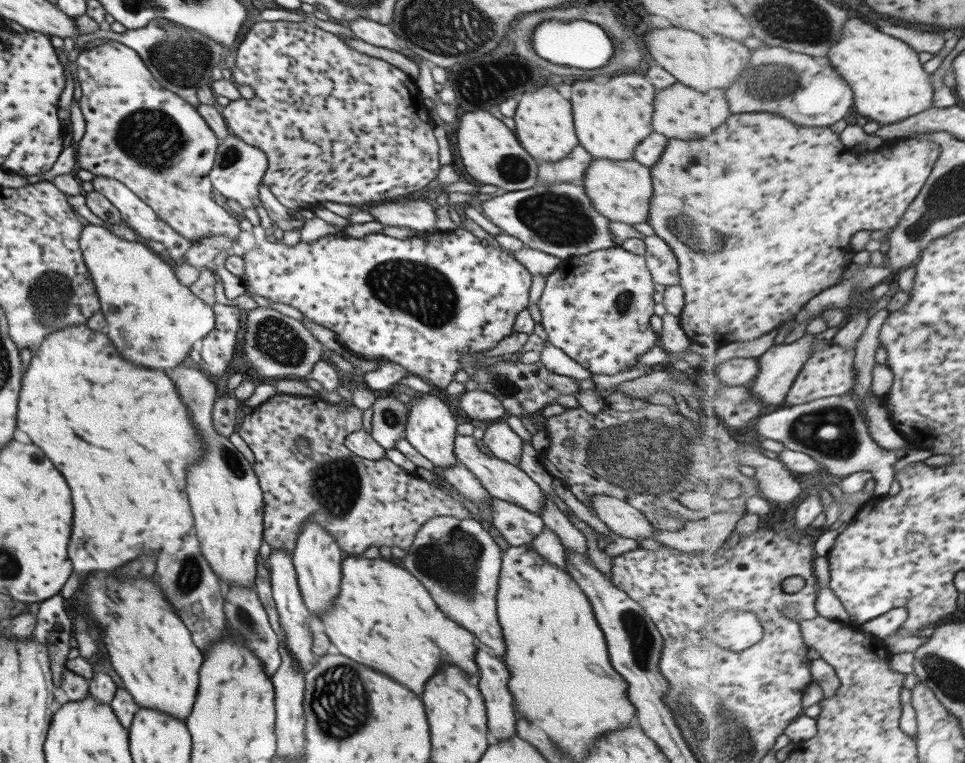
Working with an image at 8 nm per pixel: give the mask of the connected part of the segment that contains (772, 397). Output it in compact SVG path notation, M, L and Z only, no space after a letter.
M827 328L825 331L817 334L804 335L800 339L793 341L789 344L773 345L763 356L759 357L761 372L757 379L751 384L751 393L761 397L761 401L765 404L781 404L786 402L787 395L795 382L797 376L803 366L807 364L807 360L813 356L813 350L815 350L815 344L821 342L829 342L835 338L835 335L839 332L840 328Z

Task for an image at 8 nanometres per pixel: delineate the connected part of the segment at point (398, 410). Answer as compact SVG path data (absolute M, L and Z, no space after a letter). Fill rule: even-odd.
M394 397L375 399L366 415L366 427L371 438L384 450L392 450L396 440L403 437L405 420L407 420L408 404L400 402Z

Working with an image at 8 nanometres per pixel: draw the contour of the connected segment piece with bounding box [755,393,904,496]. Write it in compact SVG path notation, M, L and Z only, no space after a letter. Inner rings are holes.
M852 393L777 409L757 418L755 430L763 438L781 442L788 450L815 458L832 480L838 481L859 472L871 473L876 482L875 496L889 494L891 486L897 482L895 464L904 456L901 450L881 448L871 438Z

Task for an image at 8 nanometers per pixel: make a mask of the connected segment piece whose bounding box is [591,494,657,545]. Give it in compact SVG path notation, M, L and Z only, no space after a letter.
M593 496L591 507L594 515L604 522L619 537L630 538L642 545L651 544L653 527L640 510L632 507L627 501L613 496Z

